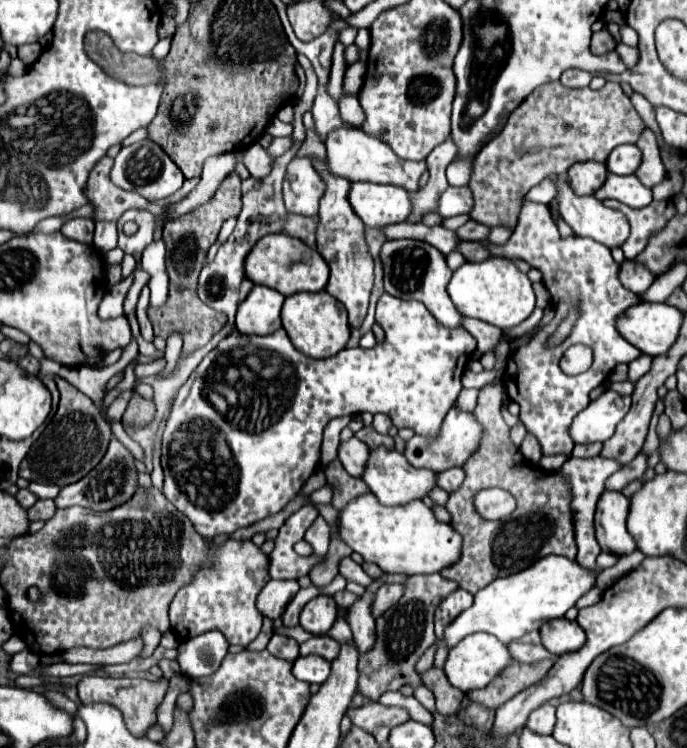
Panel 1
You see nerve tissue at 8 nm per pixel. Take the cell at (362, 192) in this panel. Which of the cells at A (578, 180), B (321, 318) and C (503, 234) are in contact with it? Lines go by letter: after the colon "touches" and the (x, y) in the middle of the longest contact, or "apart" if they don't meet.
A: apart
B: apart
C: apart

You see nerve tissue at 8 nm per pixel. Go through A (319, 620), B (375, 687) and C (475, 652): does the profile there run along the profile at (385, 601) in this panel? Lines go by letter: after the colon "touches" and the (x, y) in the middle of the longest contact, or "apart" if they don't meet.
A: apart
B: touches (400, 596)
C: apart

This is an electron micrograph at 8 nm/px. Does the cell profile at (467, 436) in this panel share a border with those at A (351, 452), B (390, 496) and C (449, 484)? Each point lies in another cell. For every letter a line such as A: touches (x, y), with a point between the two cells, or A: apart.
A: apart
B: touches (418, 467)
C: touches (450, 467)

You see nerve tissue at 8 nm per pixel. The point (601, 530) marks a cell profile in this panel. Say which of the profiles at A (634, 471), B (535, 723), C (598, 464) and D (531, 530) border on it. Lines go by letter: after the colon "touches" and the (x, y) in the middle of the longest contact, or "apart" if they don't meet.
A: touches (612, 490)
B: apart
C: touches (593, 522)
D: apart

